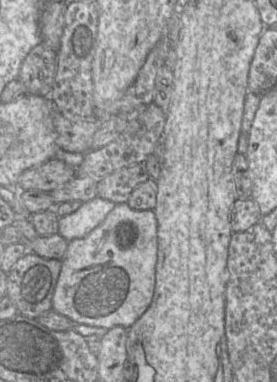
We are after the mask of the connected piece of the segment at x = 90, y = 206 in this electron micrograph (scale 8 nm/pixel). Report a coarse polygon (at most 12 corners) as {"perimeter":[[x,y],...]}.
{"perimeter":[[99,197],[59,217],[58,234],[67,241],[83,238],[115,206]]}

